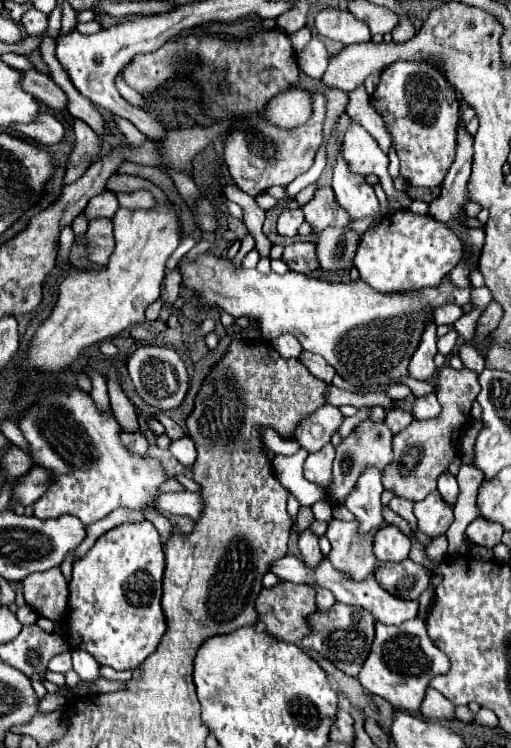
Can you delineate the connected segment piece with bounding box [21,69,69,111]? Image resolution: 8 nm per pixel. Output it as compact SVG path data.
M37 69L25 71L21 85L25 87L25 91L29 91L31 95L37 95L37 99L41 99L51 109L63 111L69 105L69 99L65 95L65 91L59 85L55 85L55 81L49 75L45 75Z

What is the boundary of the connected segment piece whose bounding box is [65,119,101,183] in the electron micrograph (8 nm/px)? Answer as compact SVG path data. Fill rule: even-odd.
M75 119L73 129L77 135L77 143L67 163L65 183L73 183L77 177L81 177L89 169L89 165L93 163L93 159L97 157L101 149L101 139L95 135L95 131L85 121Z

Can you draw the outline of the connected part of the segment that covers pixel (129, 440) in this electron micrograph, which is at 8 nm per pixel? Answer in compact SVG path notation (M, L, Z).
M135 431L135 433L123 433L121 435L123 443L138 455L144 455L148 450L148 440L145 439L145 435L141 431Z

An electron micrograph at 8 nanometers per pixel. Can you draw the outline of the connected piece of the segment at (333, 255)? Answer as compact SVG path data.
M319 187L315 197L307 205L303 205L303 215L305 215L305 221L313 227L313 235L317 237L317 261L319 261L319 269L323 273L351 271L353 257L357 253L361 235L351 231L349 223L353 219L351 219L351 215L345 209L339 211L339 203L335 199L333 189L331 187Z

